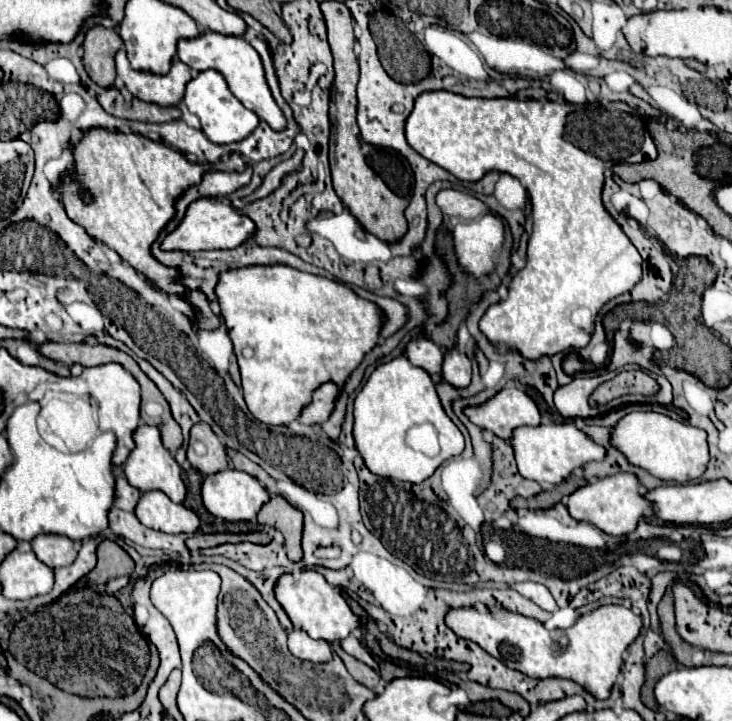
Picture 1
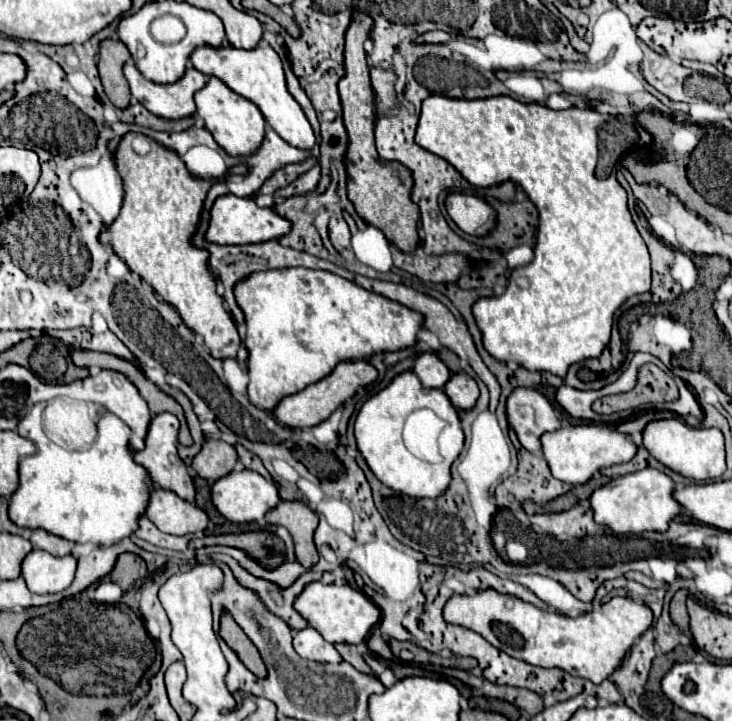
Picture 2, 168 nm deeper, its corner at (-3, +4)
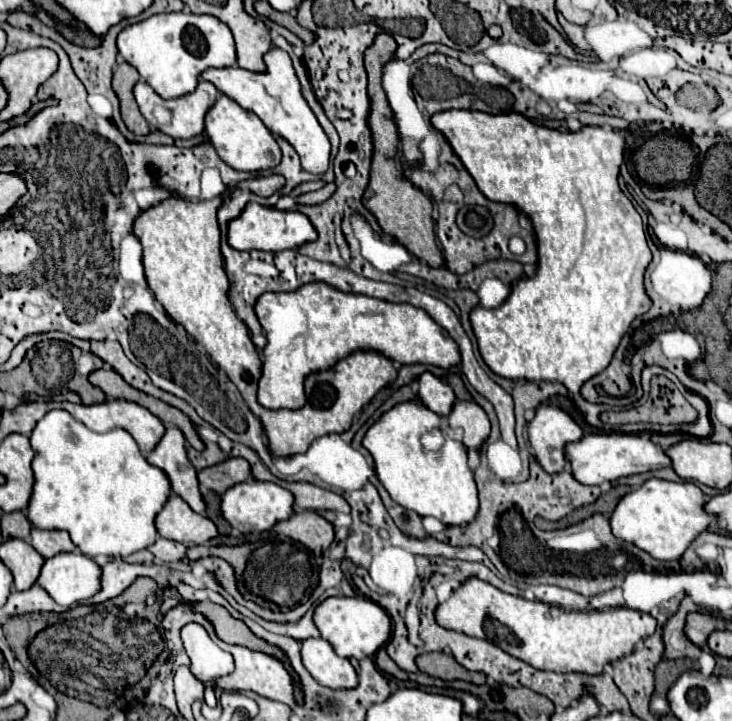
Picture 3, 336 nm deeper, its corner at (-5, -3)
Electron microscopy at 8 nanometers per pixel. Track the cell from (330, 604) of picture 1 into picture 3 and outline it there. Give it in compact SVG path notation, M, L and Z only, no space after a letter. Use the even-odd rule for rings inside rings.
M329 597L313 615L323 639L327 639L339 657L363 659L375 655L391 637L391 619L383 607L365 597Z

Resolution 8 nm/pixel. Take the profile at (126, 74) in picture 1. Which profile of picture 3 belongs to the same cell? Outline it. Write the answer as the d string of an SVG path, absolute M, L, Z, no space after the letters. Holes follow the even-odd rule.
M139 81L135 85L135 99L139 103L139 109L141 109L143 117L149 121L150 126L175 137L175 139L191 139L195 135L201 135L203 129L205 129L203 119L205 119L207 111L215 105L217 97L219 97L219 91L209 81L199 81L197 89L193 93L177 97L177 99L169 99L169 101L161 99L145 81Z

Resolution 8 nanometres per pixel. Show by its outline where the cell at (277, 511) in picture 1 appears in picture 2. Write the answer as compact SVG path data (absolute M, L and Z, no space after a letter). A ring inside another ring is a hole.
M281 500L273 510L265 514L265 520L269 524L281 524L289 530L295 542L295 556L305 568L317 564L319 554L313 544L313 530L317 528L319 518L307 504Z

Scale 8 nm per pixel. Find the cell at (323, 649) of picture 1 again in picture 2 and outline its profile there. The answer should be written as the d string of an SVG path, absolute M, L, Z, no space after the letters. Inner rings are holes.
M311 626L295 632L293 636L293 646L297 650L297 654L305 660L315 660L315 662L331 662L331 664L337 664L341 662L341 656L339 652L335 650L333 644L325 642L319 632Z

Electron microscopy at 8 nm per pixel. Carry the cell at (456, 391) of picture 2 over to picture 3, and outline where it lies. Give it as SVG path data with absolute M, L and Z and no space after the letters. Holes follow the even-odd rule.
M457 401L451 415L449 427L461 435L461 443L465 449L481 451L481 445L487 441L491 433L491 423L485 411L473 401Z

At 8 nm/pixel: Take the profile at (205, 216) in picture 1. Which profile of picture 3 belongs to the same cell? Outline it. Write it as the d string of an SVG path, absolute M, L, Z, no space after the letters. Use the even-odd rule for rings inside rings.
M249 203L241 217L229 223L229 245L237 251L283 251L297 249L303 243L311 243L317 239L317 229L309 221L307 215L299 211L279 211L273 207L263 207L259 203Z

